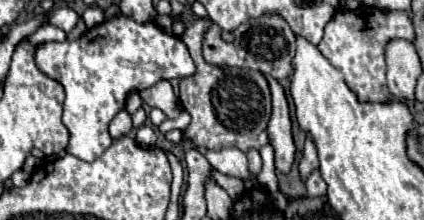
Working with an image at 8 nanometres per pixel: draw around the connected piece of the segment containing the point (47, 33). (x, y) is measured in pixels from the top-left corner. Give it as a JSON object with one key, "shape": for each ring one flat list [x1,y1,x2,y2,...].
{"shape":[[42,26,34,34,22,38,22,42,34,42,34,44,42,44,42,42,50,42,50,40,62,42,62,40,66,40,66,32,62,32,56,26]]}

